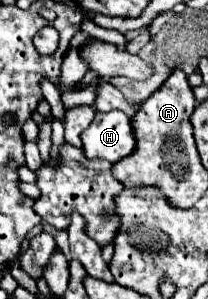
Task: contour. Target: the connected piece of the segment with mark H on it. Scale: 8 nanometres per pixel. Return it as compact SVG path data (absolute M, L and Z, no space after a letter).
M121 110L97 112L89 128L81 134L83 152L89 160L101 158L111 164L129 156L135 150L129 116Z

